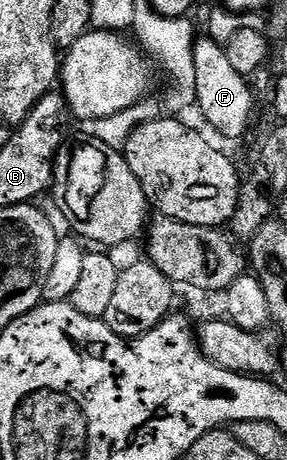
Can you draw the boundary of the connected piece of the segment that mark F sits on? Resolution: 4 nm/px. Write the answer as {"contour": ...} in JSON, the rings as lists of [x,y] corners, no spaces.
{"contour":[[[209,37],[195,40],[193,61],[196,70],[196,107],[207,123],[228,139],[245,135],[254,113],[254,95],[247,78],[229,64],[225,48]]]}

